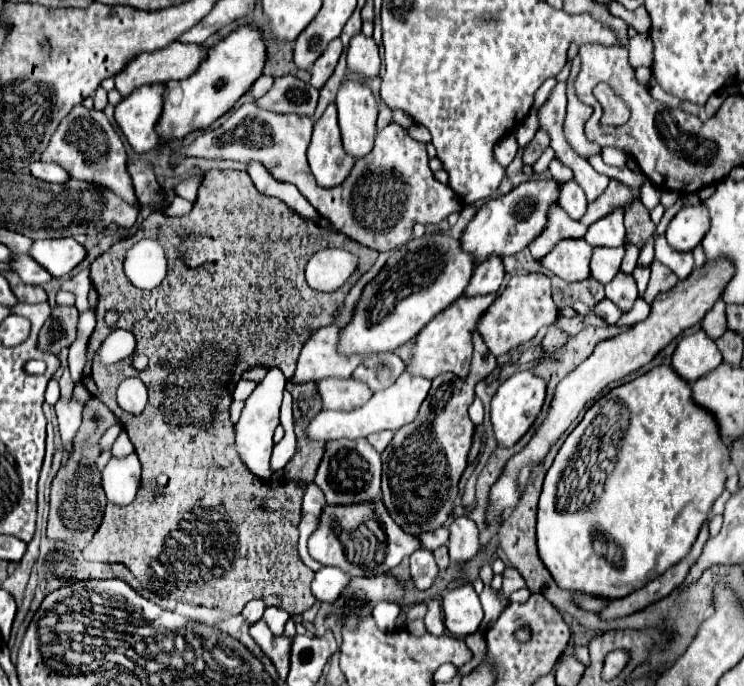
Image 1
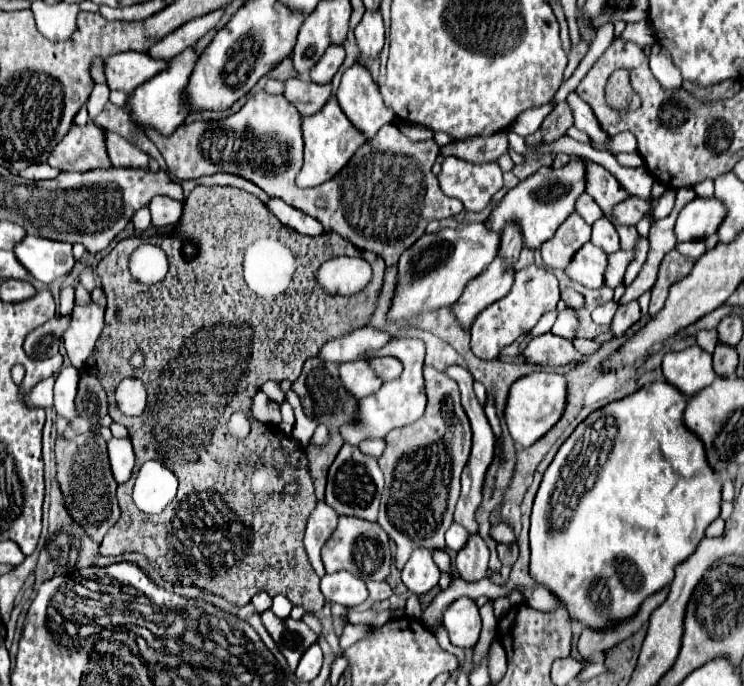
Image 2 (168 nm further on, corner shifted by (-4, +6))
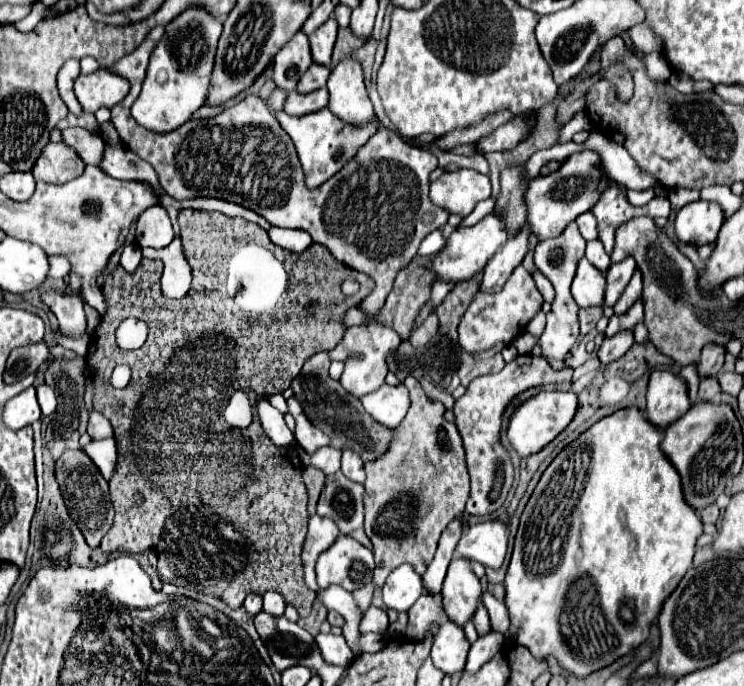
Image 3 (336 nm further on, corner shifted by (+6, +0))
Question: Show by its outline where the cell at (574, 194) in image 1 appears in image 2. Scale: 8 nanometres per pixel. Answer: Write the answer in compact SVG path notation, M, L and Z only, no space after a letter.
M583 192L583 196L579 196L579 200L577 200L577 214L587 224L593 224L593 222L597 222L603 216L601 208L595 204L595 200L591 200L591 196L587 192Z

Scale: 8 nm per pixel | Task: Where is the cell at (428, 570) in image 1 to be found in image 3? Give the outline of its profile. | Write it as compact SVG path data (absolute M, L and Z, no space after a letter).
M411 564L397 566L383 584L383 602L387 608L407 612L425 590L423 576Z

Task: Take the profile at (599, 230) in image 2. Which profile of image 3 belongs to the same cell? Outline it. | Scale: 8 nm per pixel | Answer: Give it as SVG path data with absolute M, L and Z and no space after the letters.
M599 238L587 242L585 256L587 256L587 260L589 260L595 268L599 268L601 272L605 272L605 270L609 268L609 264L611 264L611 258L609 258L609 254L603 250L603 244L601 244Z

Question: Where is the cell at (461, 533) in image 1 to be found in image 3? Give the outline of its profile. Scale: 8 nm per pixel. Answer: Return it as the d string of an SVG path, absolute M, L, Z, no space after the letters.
M455 558L449 564L445 582L443 582L443 604L447 616L463 626L473 618L477 602L481 596L481 584L471 568L471 560Z

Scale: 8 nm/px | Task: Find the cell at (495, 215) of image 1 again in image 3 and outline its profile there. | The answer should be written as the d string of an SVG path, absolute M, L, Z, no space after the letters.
M593 152L571 154L557 172L529 180L529 186L525 190L529 232L535 234L539 240L559 236L565 226L577 218L577 214L591 210L593 202L597 202L599 192L609 188L609 182L611 180L601 170L601 162L597 162L597 154Z

